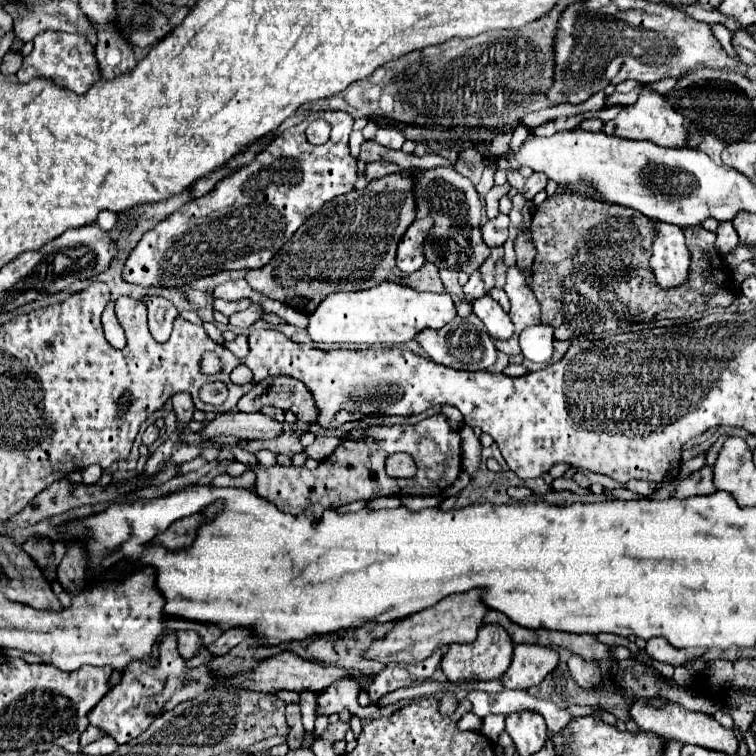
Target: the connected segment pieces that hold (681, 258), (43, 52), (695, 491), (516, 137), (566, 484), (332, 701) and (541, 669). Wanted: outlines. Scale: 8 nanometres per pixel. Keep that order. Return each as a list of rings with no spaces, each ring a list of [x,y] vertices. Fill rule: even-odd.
[[[655,222],[655,240],[651,246],[649,266],[655,274],[655,282],[667,290],[677,288],[689,280],[691,254],[685,244],[683,230],[673,224]]]
[[[45,30],[39,32],[33,38],[33,52],[23,58],[23,64],[17,72],[17,80],[21,84],[31,82],[33,78],[45,78],[53,82],[55,86],[67,88],[75,94],[85,94],[99,78],[99,64],[95,58],[95,46],[91,50],[91,42],[79,34],[65,34],[65,32],[55,32],[55,30]]]
[[[703,466],[701,470],[689,474],[677,488],[675,488],[675,498],[691,498],[691,496],[703,496],[703,494],[713,494],[713,470]]]
[[[519,124],[517,128],[515,128],[515,132],[513,132],[513,136],[511,136],[511,150],[519,150],[519,146],[525,142],[525,138],[527,138],[527,126],[523,126],[523,124]]]
[[[564,477],[554,479],[552,483],[552,488],[555,491],[569,490],[578,494],[587,494],[587,492],[589,492],[589,490],[581,490],[581,487],[579,487],[572,480],[572,478],[564,478]]]
[[[343,678],[335,682],[335,686],[329,686],[323,694],[317,696],[317,716],[331,716],[339,714],[343,710],[349,710],[360,718],[368,718],[376,712],[378,706],[370,705],[362,707],[358,704],[357,694],[359,686],[353,678]]]
[[[517,644],[513,650],[513,662],[499,678],[505,688],[529,690],[537,686],[559,662],[555,650],[537,644]]]

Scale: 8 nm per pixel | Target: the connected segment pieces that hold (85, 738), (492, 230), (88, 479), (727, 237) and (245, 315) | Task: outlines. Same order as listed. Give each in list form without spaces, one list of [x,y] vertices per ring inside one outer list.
[[[89,726],[89,728],[83,732],[83,736],[81,736],[81,748],[85,748],[87,744],[91,744],[91,742],[103,738],[103,736],[107,736],[103,730],[99,730],[99,728],[95,728],[95,726]]]
[[[499,214],[495,220],[487,220],[481,226],[481,234],[487,246],[497,248],[503,246],[507,240],[507,228],[509,228],[509,216],[507,214]]]
[[[87,466],[81,470],[81,474],[83,474],[85,484],[97,484],[99,478],[103,476],[103,468],[101,466]]]
[[[731,222],[719,224],[715,246],[717,246],[719,254],[729,254],[733,248],[739,246],[739,238],[737,238],[737,232],[735,232],[735,228],[733,228]]]
[[[255,304],[249,306],[247,310],[243,310],[243,312],[239,312],[239,314],[235,314],[235,316],[229,318],[231,326],[237,326],[237,328],[249,328],[249,326],[253,326],[257,320],[261,320],[261,308],[255,306]]]

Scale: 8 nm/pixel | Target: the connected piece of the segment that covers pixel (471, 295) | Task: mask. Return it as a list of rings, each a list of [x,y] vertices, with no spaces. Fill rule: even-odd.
[[[479,270],[469,276],[469,280],[463,286],[463,290],[465,290],[465,298],[469,298],[469,300],[475,300],[475,298],[479,298],[479,296],[485,294],[485,288],[481,284],[481,272]]]

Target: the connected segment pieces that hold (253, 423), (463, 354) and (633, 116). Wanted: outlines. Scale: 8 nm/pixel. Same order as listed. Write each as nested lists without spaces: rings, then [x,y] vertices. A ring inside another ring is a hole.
[[[219,414],[215,420],[207,422],[205,430],[199,434],[203,440],[217,438],[217,436],[237,436],[237,438],[249,438],[249,440],[269,440],[277,438],[283,432],[283,424],[275,422],[273,418],[265,414]]]
[[[473,312],[465,318],[451,320],[441,330],[423,330],[415,340],[421,344],[421,348],[427,352],[427,356],[433,362],[449,366],[453,370],[471,370],[471,372],[487,370],[497,360],[497,348],[495,348],[493,340],[487,334],[487,330],[483,330],[483,324],[479,322],[479,318]]]
[[[647,88],[641,92],[635,104],[623,108],[613,120],[605,122],[603,132],[619,136],[619,138],[627,138],[627,140],[649,140],[663,148],[687,148],[687,142],[689,142],[685,118],[677,110],[673,110],[661,94],[651,92]]]

